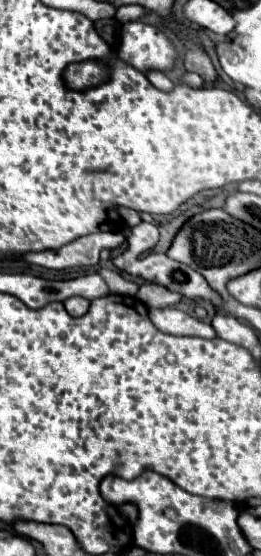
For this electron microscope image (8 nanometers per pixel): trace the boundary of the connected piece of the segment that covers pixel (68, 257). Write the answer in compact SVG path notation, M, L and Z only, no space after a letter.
M96 232L82 236L58 250L26 254L22 256L22 260L54 270L64 270L74 266L94 266L100 262L102 250L116 250L124 240L126 238L122 232Z

